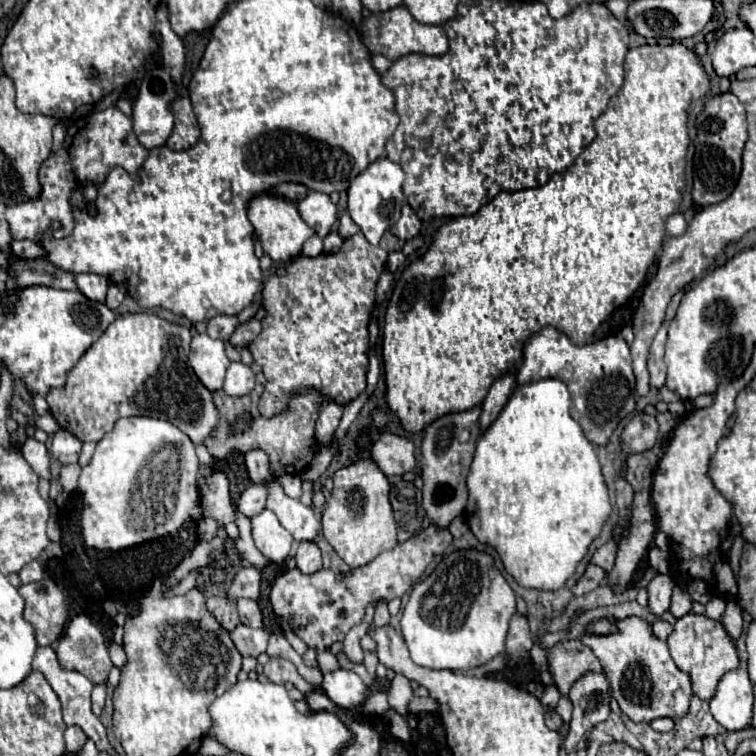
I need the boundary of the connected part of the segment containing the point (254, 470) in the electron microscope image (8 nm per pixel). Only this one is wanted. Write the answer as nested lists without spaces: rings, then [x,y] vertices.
[[[251,450],[245,454],[245,466],[249,472],[251,482],[265,482],[271,480],[271,472],[269,472],[269,460],[267,454],[263,454],[263,450]]]

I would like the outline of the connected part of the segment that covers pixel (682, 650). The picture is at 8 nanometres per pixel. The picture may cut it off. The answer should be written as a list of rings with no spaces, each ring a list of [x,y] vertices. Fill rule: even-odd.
[[[705,614],[681,616],[675,622],[675,630],[673,630],[671,638],[667,638],[667,644],[669,644],[671,658],[675,660],[675,664],[679,666],[681,672],[689,674],[693,694],[701,700],[709,702],[715,696],[719,680],[727,672],[739,668],[739,654],[737,654],[737,646],[733,642],[733,638],[727,634],[727,630],[723,628],[721,622],[711,620]]]

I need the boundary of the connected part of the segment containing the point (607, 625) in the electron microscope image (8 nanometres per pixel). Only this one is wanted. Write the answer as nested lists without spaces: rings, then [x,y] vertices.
[[[595,620],[587,626],[587,632],[591,634],[609,634],[615,632],[615,620]]]

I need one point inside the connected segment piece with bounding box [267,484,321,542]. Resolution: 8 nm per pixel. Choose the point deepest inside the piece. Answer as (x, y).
(300, 520)

